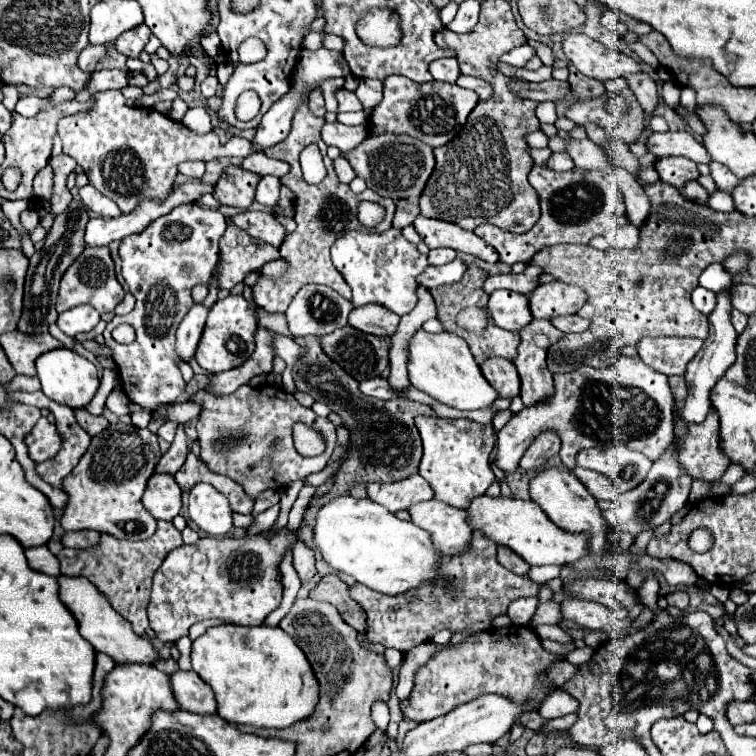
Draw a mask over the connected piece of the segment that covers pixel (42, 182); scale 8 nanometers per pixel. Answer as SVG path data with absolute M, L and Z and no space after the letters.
M46 166L44 170L40 170L40 174L34 178L34 196L38 196L38 200L50 200L50 196L52 196L52 176L54 176L54 172L52 172L52 168L50 166Z

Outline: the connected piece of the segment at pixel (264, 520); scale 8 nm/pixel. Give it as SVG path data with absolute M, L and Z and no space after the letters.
M274 504L274 506L270 506L266 512L258 514L258 516L256 516L256 522L254 522L254 526L248 530L248 534L258 534L260 530L270 528L270 526L276 522L278 514L280 514L280 504Z

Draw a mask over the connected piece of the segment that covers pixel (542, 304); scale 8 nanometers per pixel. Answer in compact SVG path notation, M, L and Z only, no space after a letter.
M564 282L540 284L528 298L532 316L540 320L576 314L586 304L586 292Z

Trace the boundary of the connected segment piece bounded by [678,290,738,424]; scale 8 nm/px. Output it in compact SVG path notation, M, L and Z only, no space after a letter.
M730 290L728 292L720 292L718 294L718 304L716 310L708 316L710 318L710 334L704 340L704 346L700 348L700 352L688 362L684 380L688 386L688 396L684 400L682 410L678 412L678 418L686 424L694 424L694 422L704 422L704 418L710 412L710 390L714 388L714 384L722 378L722 374L726 372L728 366L734 364L736 360L736 338L738 334L734 332L732 324L730 324L730 310L732 310L732 302L730 302Z

